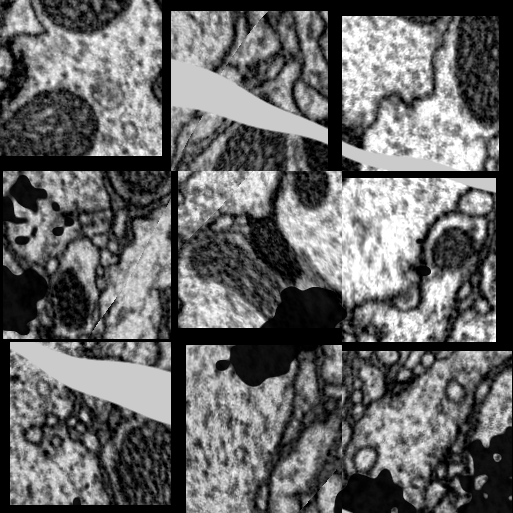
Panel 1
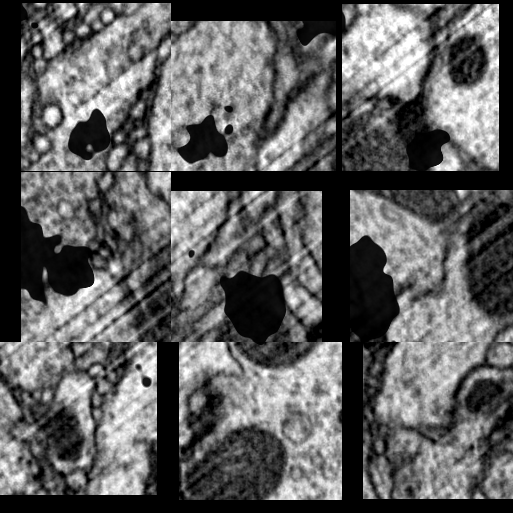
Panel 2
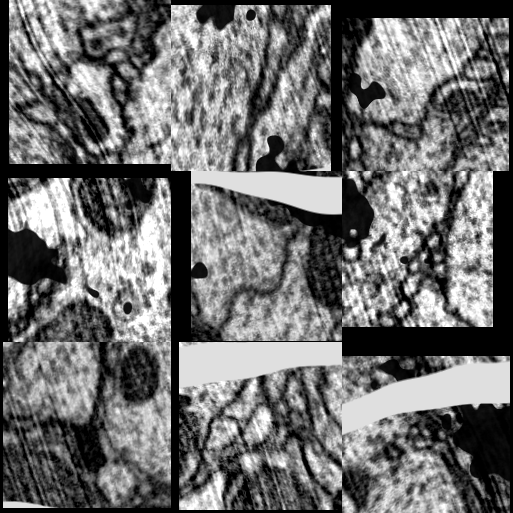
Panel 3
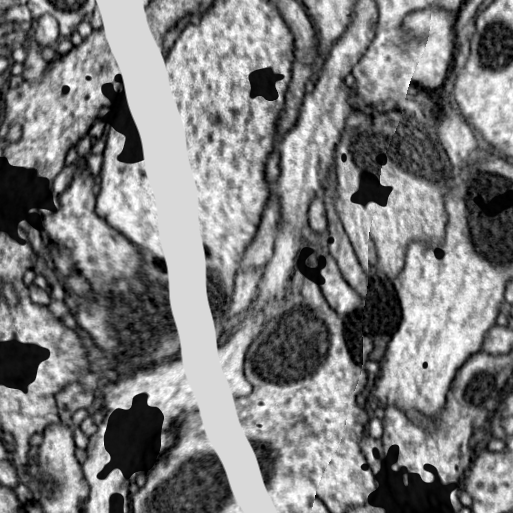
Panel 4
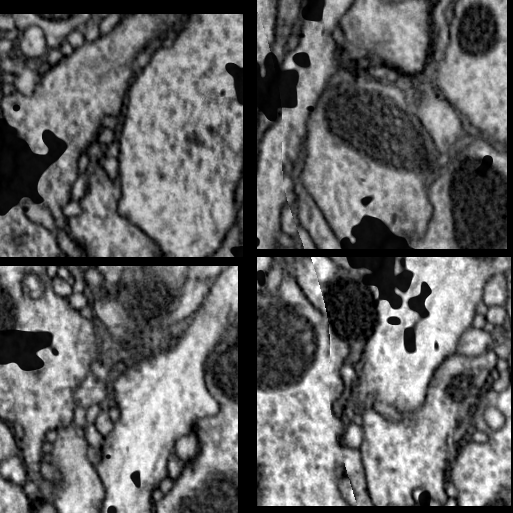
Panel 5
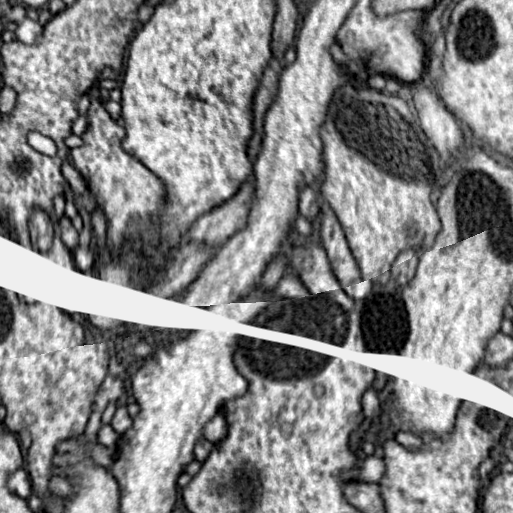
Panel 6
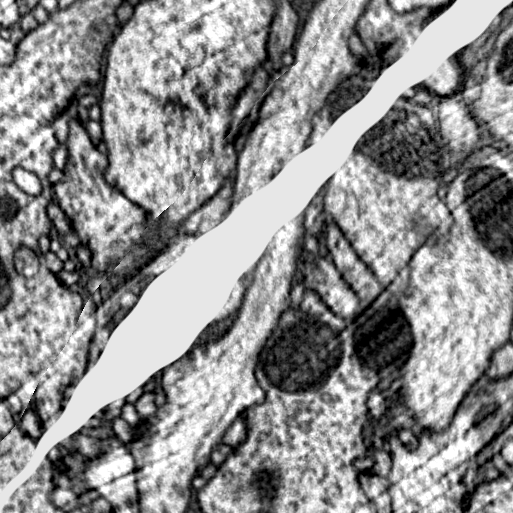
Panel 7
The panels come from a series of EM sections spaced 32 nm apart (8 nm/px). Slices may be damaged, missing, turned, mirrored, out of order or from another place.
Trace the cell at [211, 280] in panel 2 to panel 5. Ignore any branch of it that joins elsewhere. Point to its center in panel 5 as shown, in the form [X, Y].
[193, 292]

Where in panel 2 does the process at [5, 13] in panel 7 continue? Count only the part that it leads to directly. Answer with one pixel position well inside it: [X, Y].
[64, 9]

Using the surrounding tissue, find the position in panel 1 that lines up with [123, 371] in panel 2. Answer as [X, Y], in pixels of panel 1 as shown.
[125, 242]

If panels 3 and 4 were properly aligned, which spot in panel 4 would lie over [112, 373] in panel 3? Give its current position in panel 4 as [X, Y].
[467, 44]

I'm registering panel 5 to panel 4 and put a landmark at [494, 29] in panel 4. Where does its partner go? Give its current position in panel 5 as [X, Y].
[473, 14]

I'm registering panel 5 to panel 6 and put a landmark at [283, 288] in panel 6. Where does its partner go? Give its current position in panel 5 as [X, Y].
[285, 295]

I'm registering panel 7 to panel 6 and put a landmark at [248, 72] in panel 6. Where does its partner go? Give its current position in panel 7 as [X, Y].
[238, 70]

